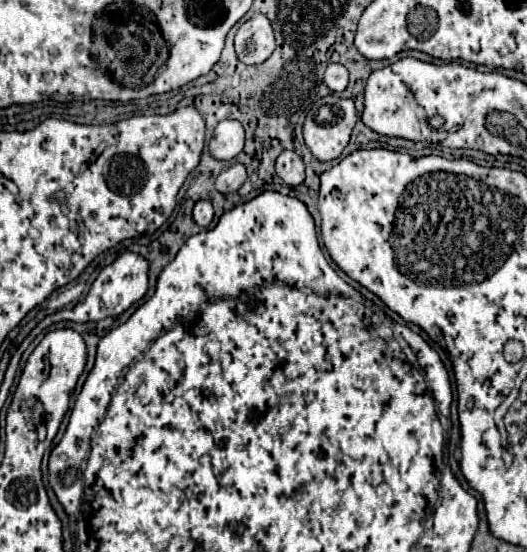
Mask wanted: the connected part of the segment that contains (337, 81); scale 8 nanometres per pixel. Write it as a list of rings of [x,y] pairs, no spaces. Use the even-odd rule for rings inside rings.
[[[331,63],[327,69],[325,69],[325,85],[333,91],[333,93],[341,93],[345,87],[347,87],[347,81],[349,81],[349,73],[347,73],[347,67],[345,65],[339,65],[339,63]]]

